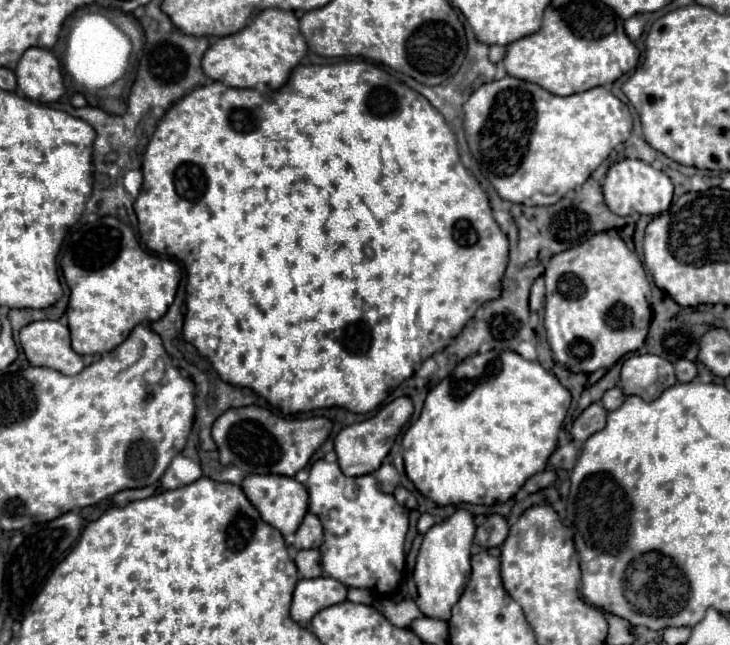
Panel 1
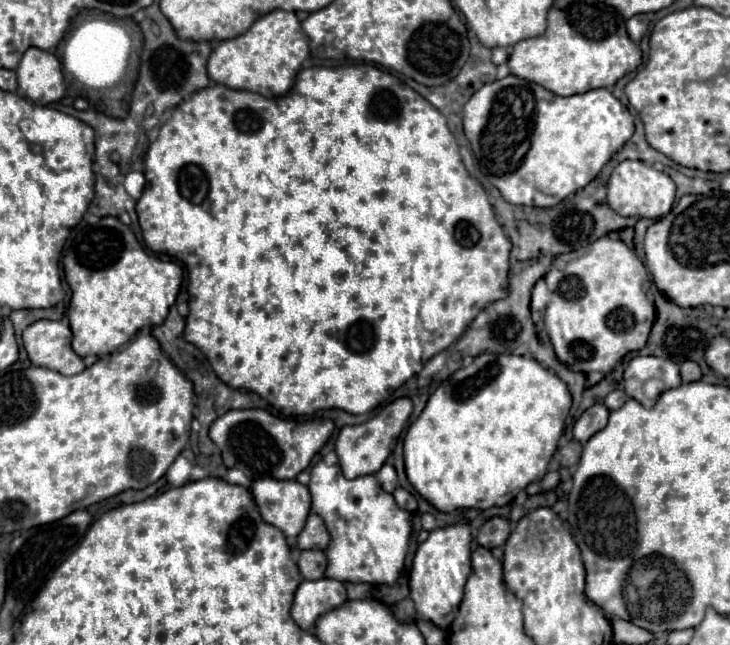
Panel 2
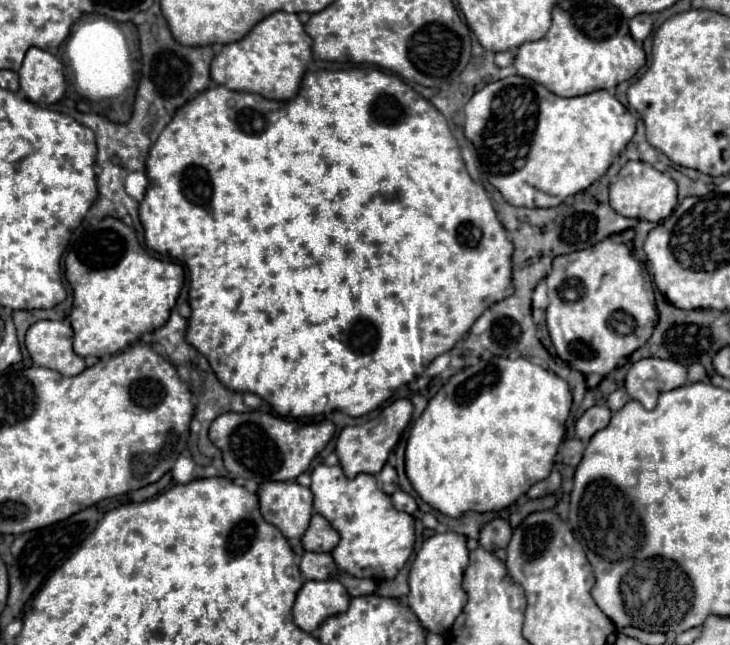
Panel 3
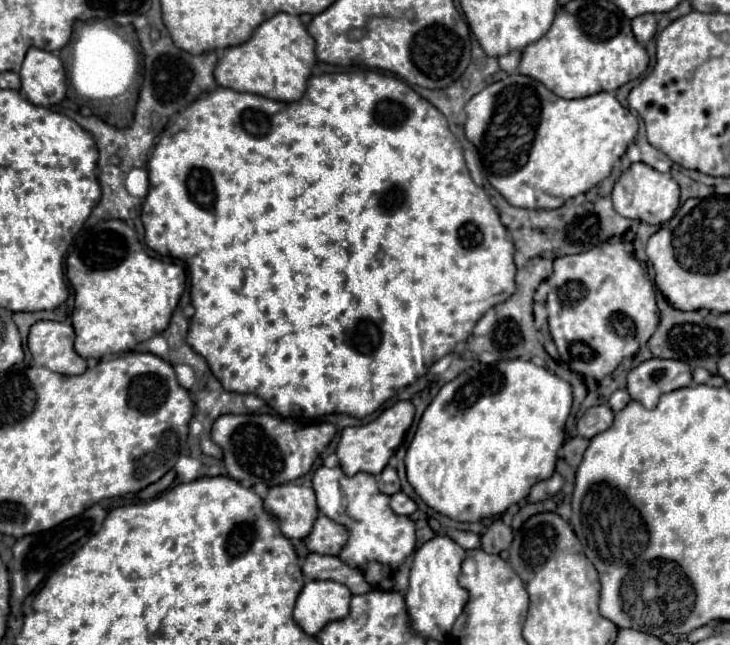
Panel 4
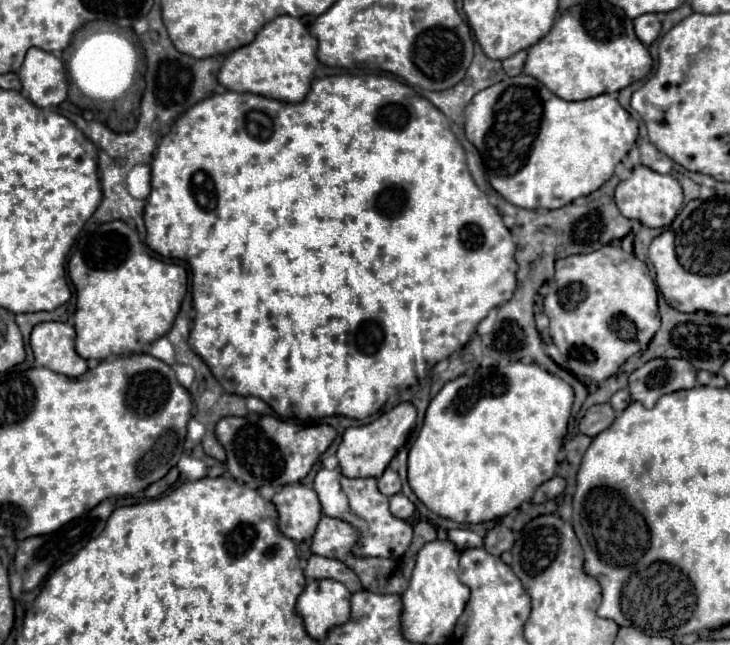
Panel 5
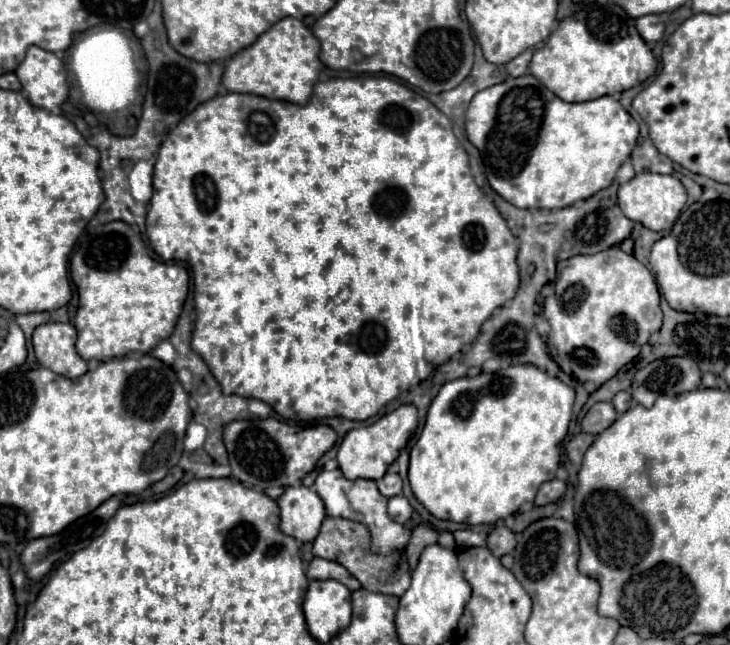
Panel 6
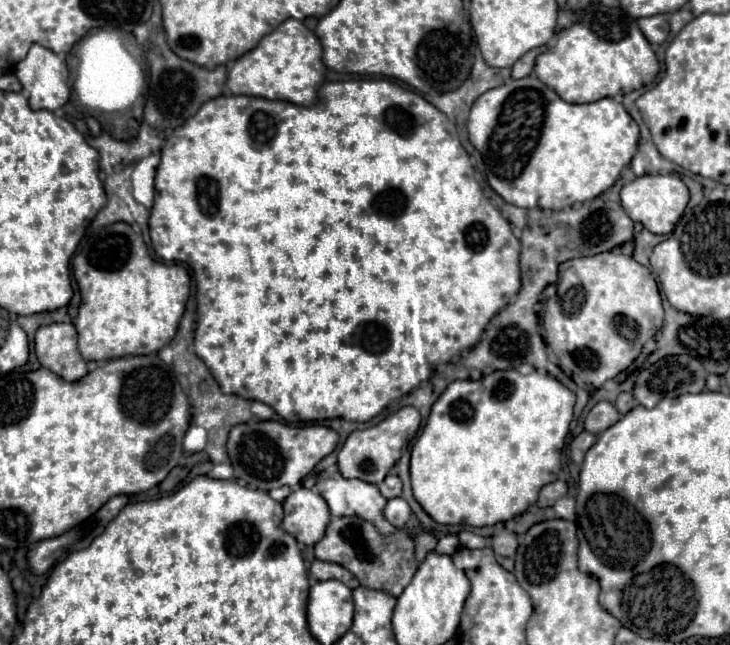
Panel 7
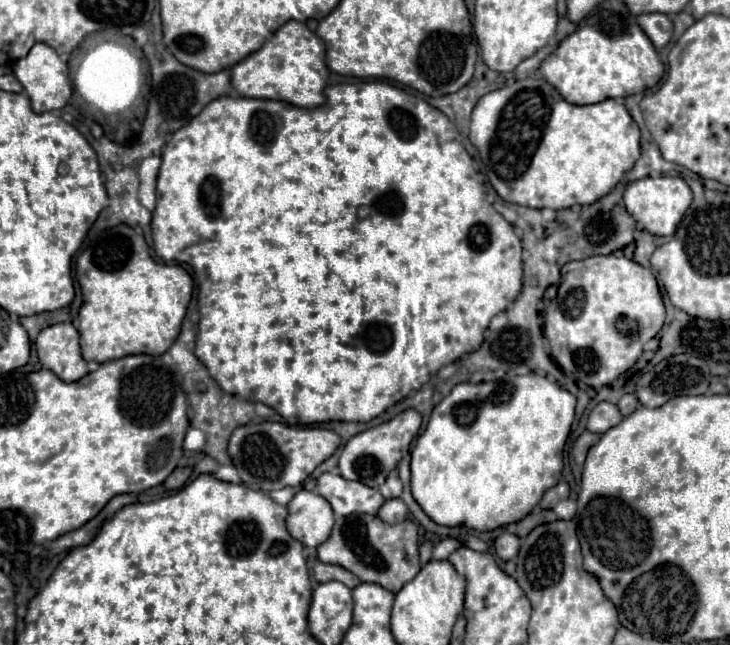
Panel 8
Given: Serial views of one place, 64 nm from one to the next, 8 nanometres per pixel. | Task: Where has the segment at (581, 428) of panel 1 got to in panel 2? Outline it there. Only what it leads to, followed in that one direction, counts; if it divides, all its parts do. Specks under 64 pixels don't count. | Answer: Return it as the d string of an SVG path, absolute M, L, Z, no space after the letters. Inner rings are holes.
M604 404L590 406L574 424L574 438L582 444L586 444L598 430L602 430L608 422L610 410Z

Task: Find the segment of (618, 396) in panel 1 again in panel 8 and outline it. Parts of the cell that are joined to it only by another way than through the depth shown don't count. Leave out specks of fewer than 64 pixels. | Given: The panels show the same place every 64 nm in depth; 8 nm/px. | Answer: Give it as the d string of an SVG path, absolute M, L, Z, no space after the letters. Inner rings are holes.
M626 394L626 396L622 396L622 398L620 398L618 408L620 408L622 416L630 416L630 414L638 408L638 398L636 398L634 394Z

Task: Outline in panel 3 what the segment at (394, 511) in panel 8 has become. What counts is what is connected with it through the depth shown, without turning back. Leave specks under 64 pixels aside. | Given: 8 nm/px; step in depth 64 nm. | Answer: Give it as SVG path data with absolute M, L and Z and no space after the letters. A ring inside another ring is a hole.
M396 490L396 492L392 494L392 504L394 504L396 510L406 512L406 514L414 514L416 508L418 508L418 506L416 506L416 500L414 500L410 494L402 492L402 490Z

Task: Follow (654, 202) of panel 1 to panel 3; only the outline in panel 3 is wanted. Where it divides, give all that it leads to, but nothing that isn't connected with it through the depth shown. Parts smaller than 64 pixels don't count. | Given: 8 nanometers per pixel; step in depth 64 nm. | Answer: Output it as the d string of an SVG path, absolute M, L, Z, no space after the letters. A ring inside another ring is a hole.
M628 162L616 176L616 180L610 184L610 206L626 218L638 218L638 220L648 220L648 222L662 222L666 220L672 210L678 204L678 190L676 182L666 174L658 172L646 162Z

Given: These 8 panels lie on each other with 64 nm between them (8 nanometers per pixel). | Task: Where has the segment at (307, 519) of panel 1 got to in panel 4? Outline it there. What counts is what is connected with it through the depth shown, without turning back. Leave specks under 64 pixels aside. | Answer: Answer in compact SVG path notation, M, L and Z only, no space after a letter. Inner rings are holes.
M324 514L318 516L310 536L306 538L306 546L310 552L328 556L338 556L346 546L346 542L348 542L348 530Z

